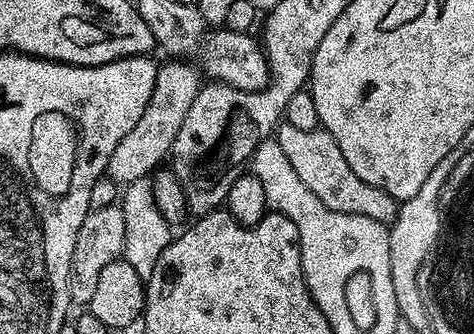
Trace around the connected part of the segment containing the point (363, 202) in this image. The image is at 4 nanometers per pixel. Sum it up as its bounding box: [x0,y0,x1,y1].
[275,123,399,222]

